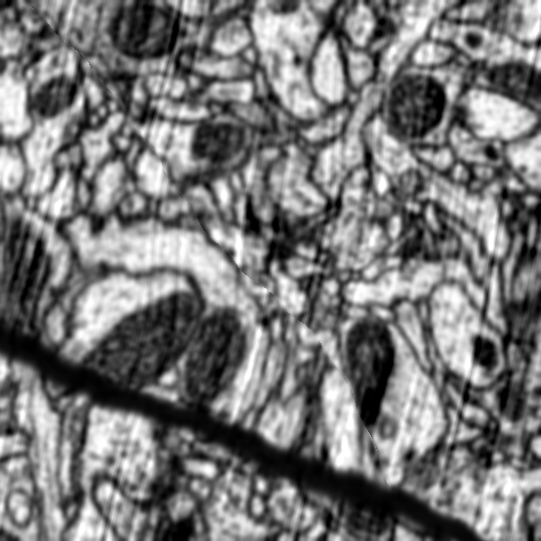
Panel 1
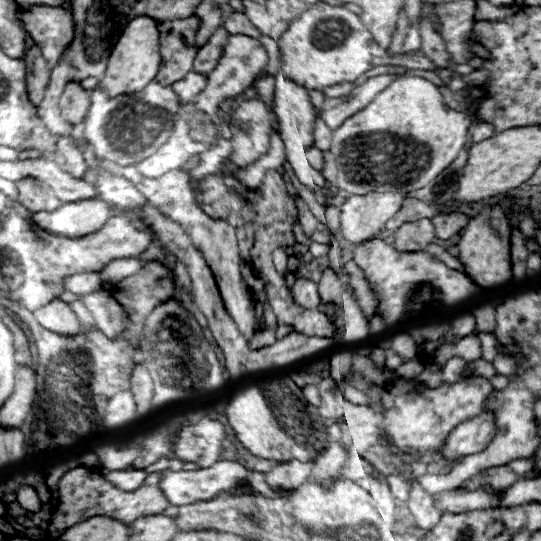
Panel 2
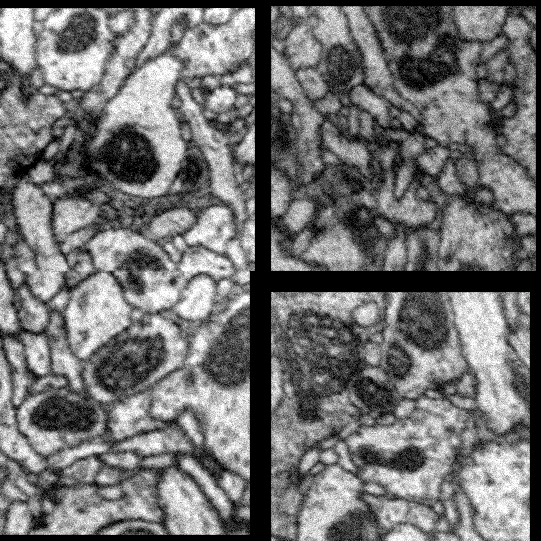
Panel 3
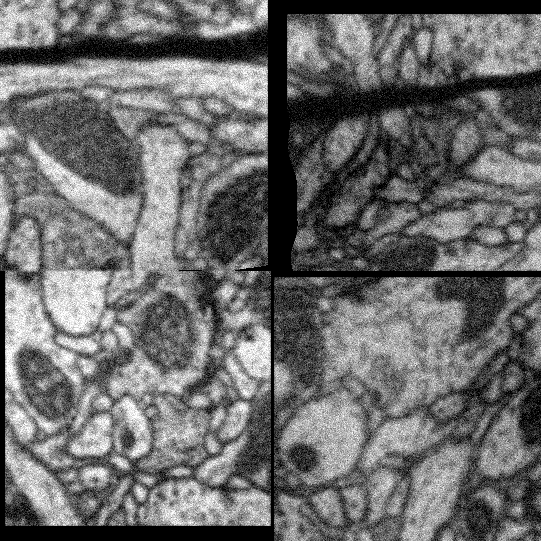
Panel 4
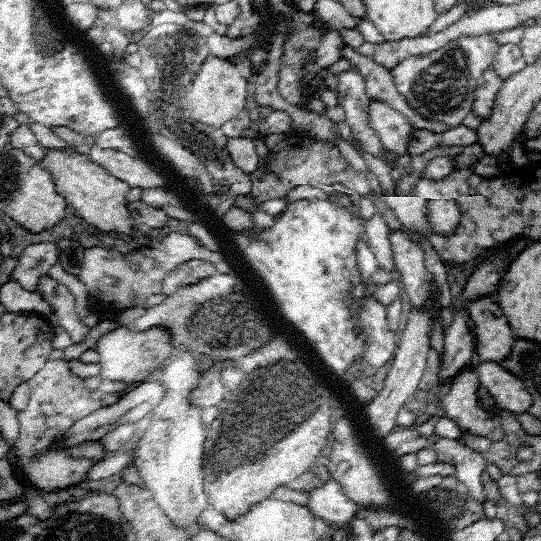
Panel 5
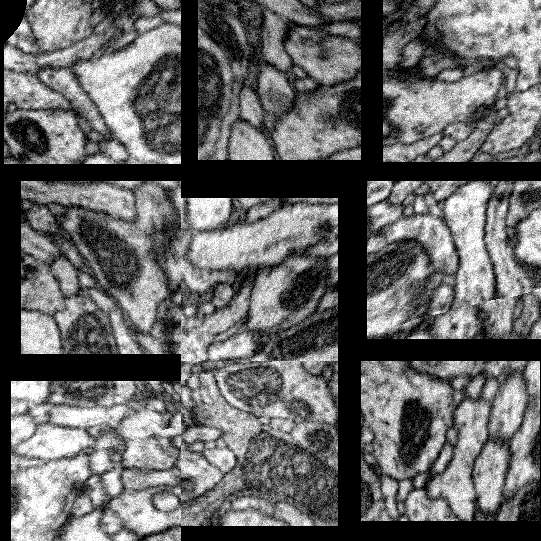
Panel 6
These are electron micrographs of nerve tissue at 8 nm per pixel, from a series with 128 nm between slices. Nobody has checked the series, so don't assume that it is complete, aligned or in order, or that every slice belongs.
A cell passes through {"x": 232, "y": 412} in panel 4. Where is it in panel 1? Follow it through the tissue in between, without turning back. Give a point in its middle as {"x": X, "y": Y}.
{"x": 407, "y": 320}

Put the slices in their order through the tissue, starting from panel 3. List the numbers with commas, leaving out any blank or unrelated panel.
3, 6, 2, 1, 5, 4

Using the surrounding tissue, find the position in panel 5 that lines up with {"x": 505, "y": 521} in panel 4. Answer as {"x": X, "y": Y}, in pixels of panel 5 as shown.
{"x": 42, "y": 253}

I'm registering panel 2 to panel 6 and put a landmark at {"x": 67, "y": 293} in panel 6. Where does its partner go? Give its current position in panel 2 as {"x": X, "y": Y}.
{"x": 185, "y": 83}

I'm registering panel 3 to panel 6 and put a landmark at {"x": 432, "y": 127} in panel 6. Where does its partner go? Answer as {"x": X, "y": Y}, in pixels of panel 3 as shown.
{"x": 419, "y": 101}

